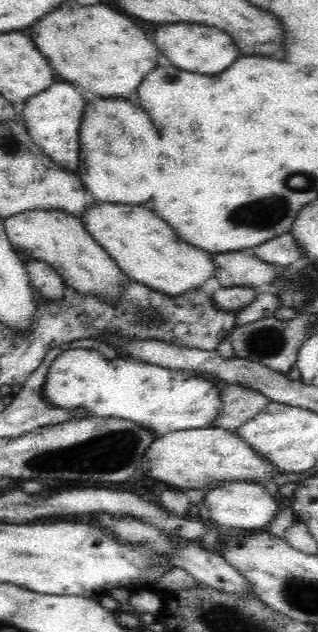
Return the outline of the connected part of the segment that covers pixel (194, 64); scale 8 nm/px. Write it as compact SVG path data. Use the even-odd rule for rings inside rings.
M178 22L178 24L160 26L156 30L154 44L160 48L160 52L176 68L199 74L214 74L214 72L226 70L234 60L240 57L238 47L229 34L215 26L206 26L205 24L192 24L188 22L182 24L182 22Z

